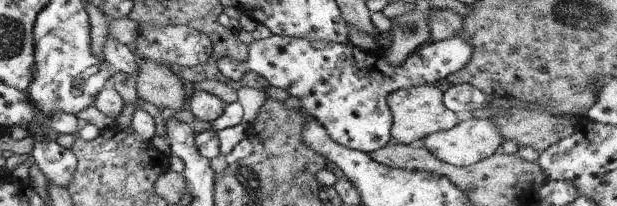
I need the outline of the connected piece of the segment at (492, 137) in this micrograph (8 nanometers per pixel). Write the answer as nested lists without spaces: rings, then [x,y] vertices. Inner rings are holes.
[[[471,116],[461,117],[450,130],[440,130],[424,136],[423,146],[434,158],[457,167],[466,167],[484,160],[487,156],[500,150],[504,141],[498,134],[498,129],[488,119],[478,119]]]

